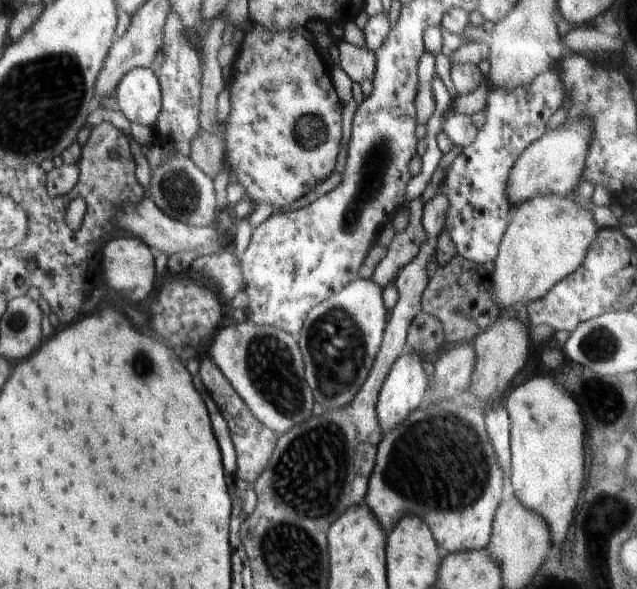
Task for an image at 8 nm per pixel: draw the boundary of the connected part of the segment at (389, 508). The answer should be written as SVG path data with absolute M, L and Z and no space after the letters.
M446 399L419 406L404 425L386 431L377 446L365 501L384 533L388 535L402 518L414 515L427 523L443 554L489 546L504 477L486 433L484 416L478 405Z

